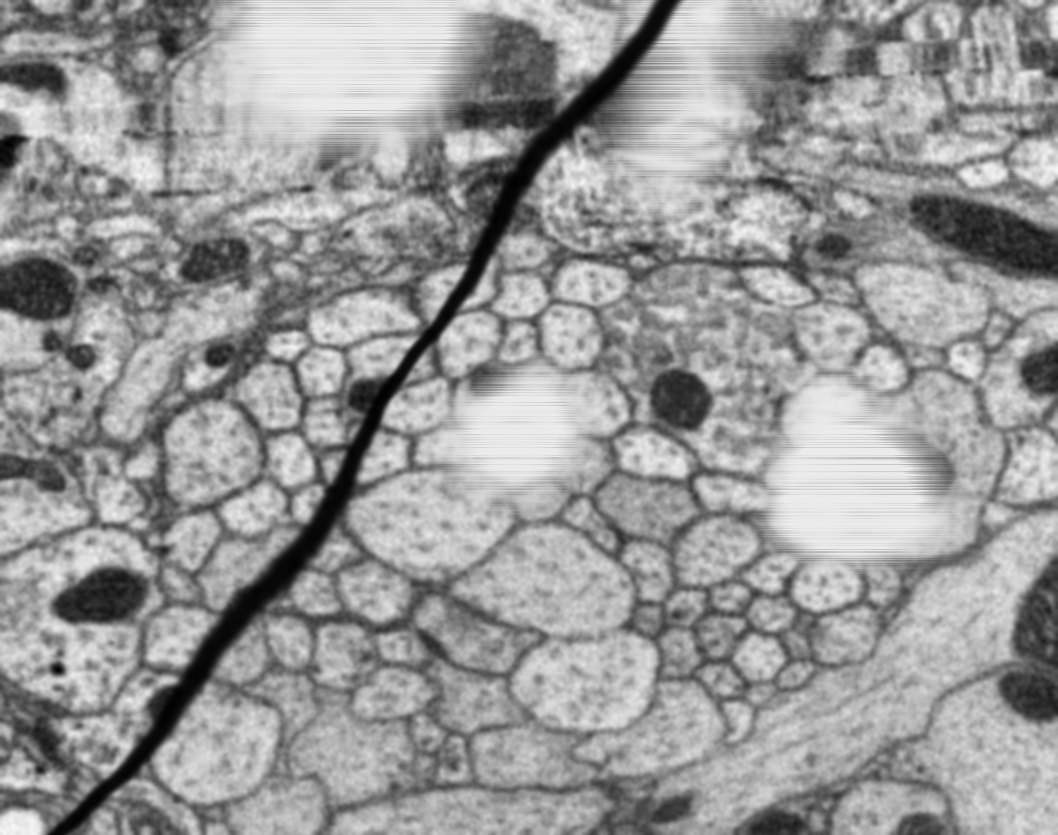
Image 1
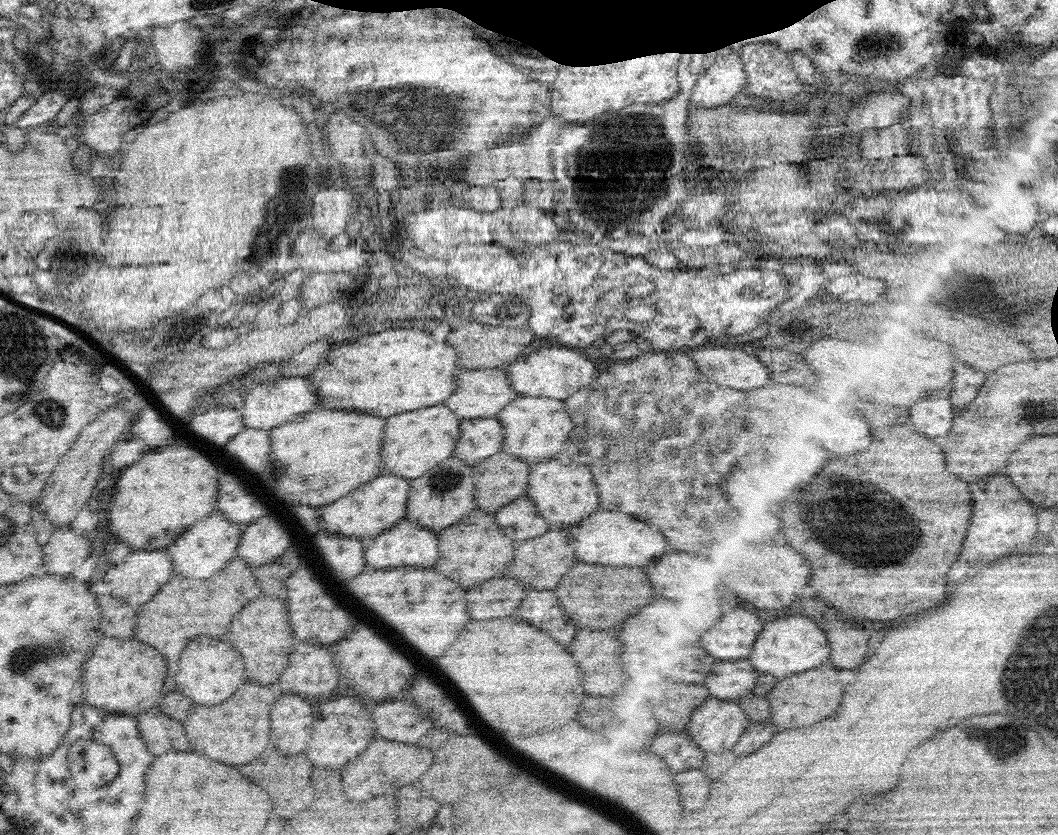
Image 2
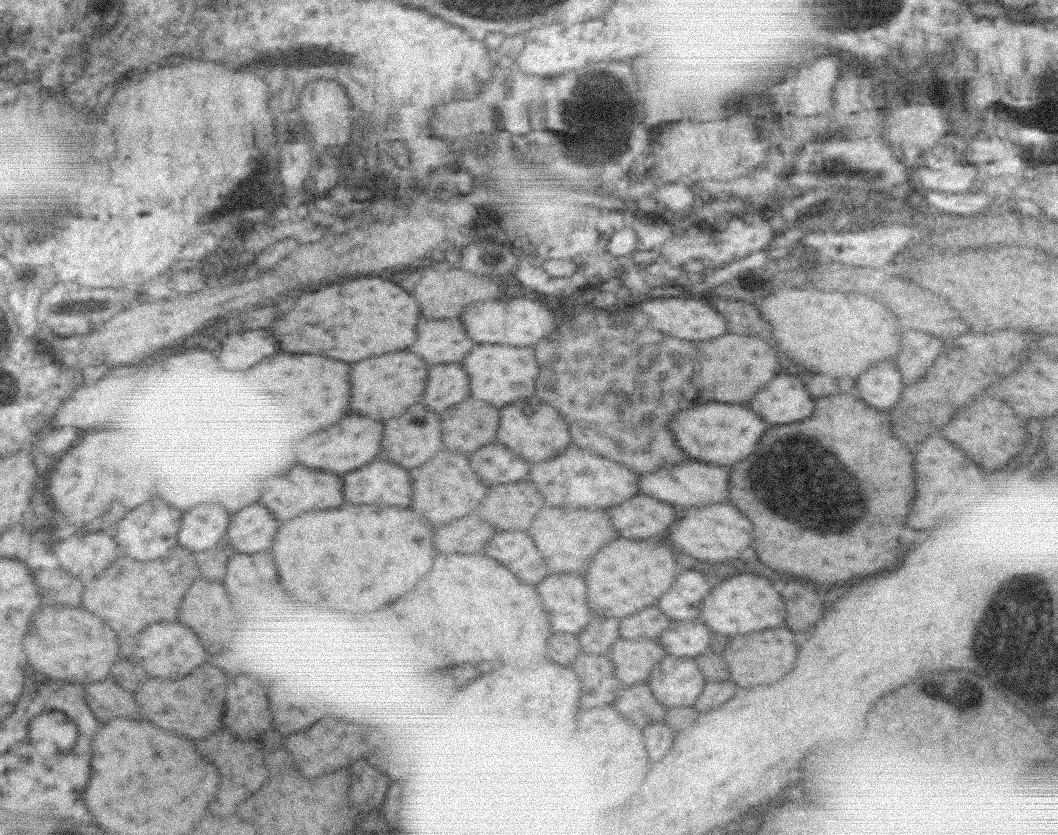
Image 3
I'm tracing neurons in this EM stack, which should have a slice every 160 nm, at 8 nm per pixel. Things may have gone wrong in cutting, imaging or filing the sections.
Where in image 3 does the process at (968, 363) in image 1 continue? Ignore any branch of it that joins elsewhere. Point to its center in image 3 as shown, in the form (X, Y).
(880, 388)

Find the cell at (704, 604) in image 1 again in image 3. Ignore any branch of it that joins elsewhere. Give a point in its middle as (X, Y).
(601, 633)

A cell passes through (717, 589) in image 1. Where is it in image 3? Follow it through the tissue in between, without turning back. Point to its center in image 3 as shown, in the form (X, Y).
(647, 625)

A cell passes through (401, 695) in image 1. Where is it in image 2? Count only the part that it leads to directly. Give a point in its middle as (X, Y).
(383, 767)

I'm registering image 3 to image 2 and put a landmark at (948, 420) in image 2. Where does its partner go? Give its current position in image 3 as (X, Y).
(907, 390)

